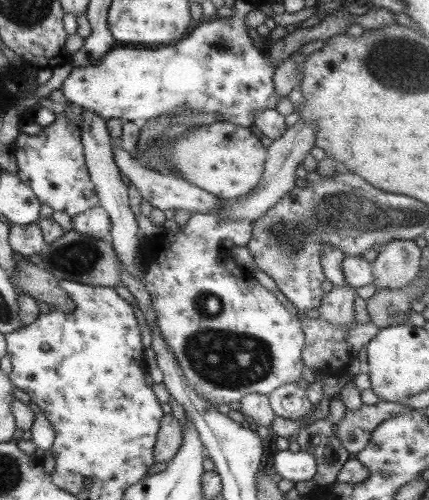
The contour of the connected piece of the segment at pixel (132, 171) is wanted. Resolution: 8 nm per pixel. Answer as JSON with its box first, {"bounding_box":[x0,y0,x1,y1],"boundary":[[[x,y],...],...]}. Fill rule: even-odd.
{"bounding_box":[111,141,221,214],"boundary":[[[114,141],[111,145],[113,150],[113,159],[115,160],[115,166],[121,174],[125,175],[137,191],[139,195],[151,205],[151,207],[157,207],[161,211],[167,211],[167,209],[179,209],[179,211],[189,211],[189,213],[202,213],[202,214],[213,214],[219,210],[219,204],[221,199],[195,187],[195,185],[187,183],[183,178],[180,178],[173,173],[160,173],[155,170],[147,169],[143,165],[139,164],[132,153],[127,152],[121,148],[121,146]]]}

